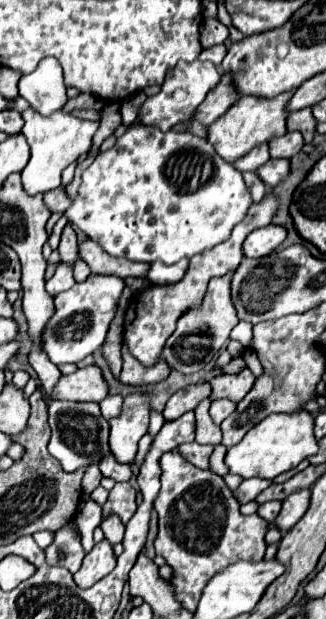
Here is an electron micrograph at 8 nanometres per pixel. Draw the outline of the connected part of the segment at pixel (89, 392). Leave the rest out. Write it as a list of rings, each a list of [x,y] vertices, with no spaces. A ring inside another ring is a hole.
[[[90,364],[76,370],[74,374],[62,376],[52,396],[72,402],[102,402],[108,396],[108,382],[104,380],[102,370]]]

